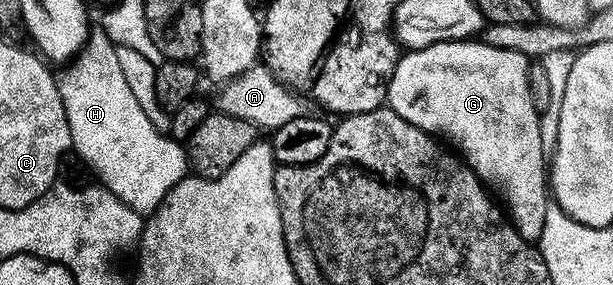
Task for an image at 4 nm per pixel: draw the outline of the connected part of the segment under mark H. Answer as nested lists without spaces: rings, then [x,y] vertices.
[[[93,29],[74,61],[63,67],[58,85],[70,124],[71,149],[87,164],[99,185],[147,216],[189,173],[188,155],[177,139],[158,132],[150,122],[126,84],[116,48],[104,31]]]

